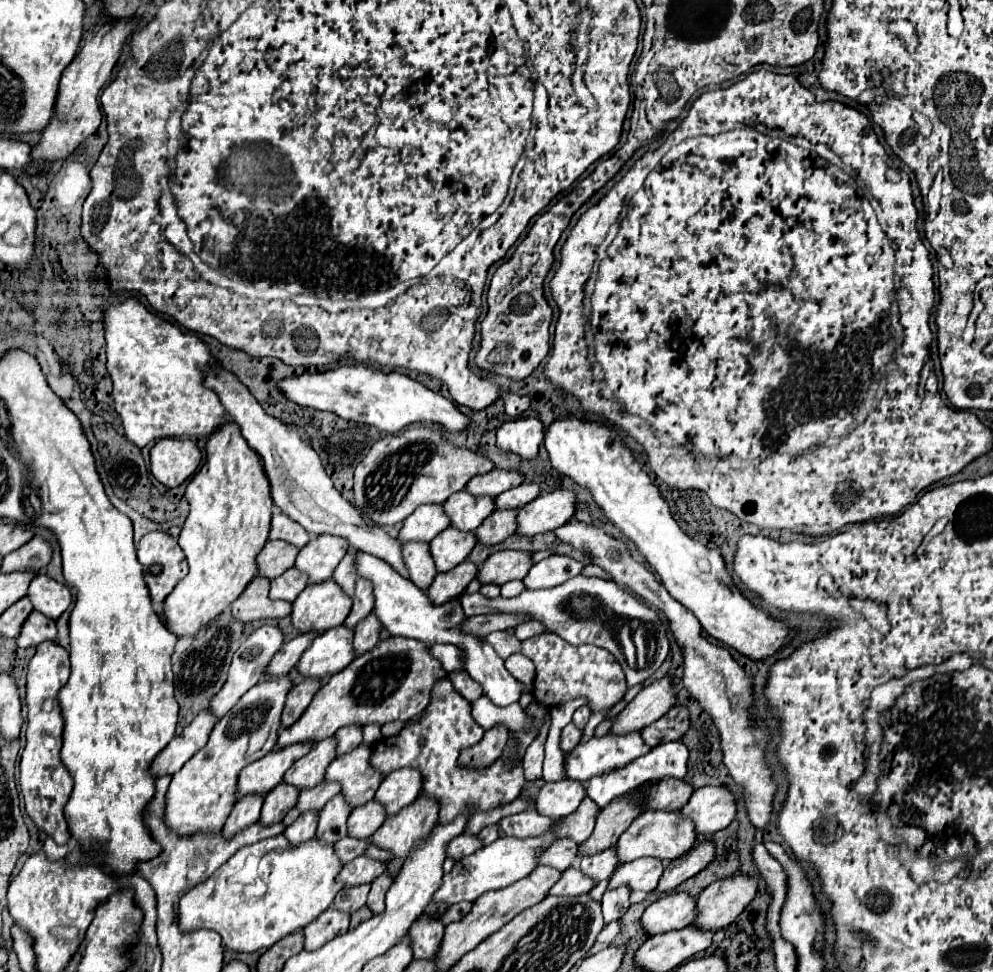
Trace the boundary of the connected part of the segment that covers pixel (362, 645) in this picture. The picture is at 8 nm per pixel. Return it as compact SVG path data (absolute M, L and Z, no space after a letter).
M374 614L368 616L364 622L360 622L360 626L356 626L356 630L354 630L354 652L356 652L356 656L362 656L364 652L372 650L378 644L376 630L380 630L380 620Z

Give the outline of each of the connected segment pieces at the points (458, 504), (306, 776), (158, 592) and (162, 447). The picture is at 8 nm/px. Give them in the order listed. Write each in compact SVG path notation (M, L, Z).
M464 490L452 494L444 504L444 512L450 518L450 526L462 530L462 532L472 532L476 530L486 516L492 514L492 502L494 498L490 496L472 496L466 494Z
M326 738L318 744L312 746L312 750L302 756L282 778L282 784L290 784L298 790L304 788L314 788L322 782L324 778L324 770L328 768L328 764L334 760L334 748L336 742L334 738Z
M152 532L146 534L140 542L138 542L138 562L144 568L144 582L150 590L150 598L152 602L164 602L164 598L172 592L172 588L188 574L188 564L184 558L182 548L178 546L178 542L166 534L166 532Z
M164 438L150 450L150 470L168 488L180 486L200 466L200 450L192 440Z

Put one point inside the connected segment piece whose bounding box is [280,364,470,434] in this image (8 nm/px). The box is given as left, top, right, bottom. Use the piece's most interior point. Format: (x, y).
(390, 402)

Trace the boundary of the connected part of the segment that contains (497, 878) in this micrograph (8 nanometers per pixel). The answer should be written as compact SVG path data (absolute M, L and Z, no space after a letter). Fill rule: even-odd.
M554 828L548 830L546 836L540 838L526 838L526 840L518 840L518 838L498 838L496 842L492 842L490 846L484 846L480 850L476 850L470 856L460 858L454 868L444 874L444 882L442 886L434 892L432 902L434 904L456 904L456 902L476 902L482 894L490 892L490 890L500 890L506 888L510 884L514 884L516 880L528 876L532 872L532 868L536 868L536 854L548 846L554 840Z

